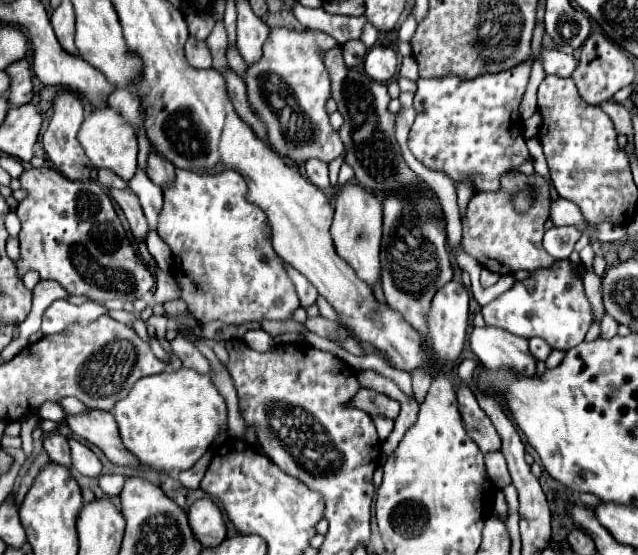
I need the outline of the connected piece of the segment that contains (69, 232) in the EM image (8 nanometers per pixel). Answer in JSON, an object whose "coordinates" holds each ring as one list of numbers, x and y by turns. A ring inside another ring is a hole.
{"coordinates":[[52,166,30,168,20,176,22,188,28,190,28,198,18,204,18,218,22,222,22,230,18,234,20,240,20,258,16,262,18,278,22,278,28,270,36,270,44,280,56,280,68,294,88,296,94,302,122,300,134,302,144,296,154,286,154,274,148,266,138,258,136,248,128,240,128,234,114,210,114,204,108,192,92,180,68,180]]}

